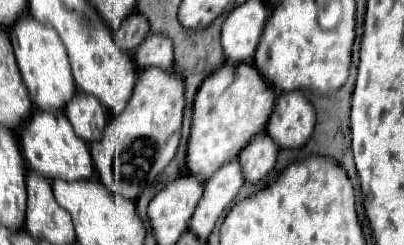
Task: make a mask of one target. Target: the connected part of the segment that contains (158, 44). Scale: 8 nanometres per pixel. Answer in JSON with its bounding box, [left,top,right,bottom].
[134,33,174,69]

